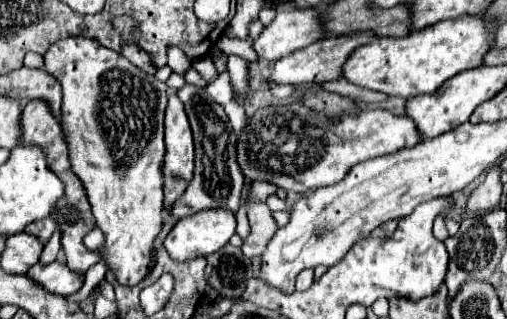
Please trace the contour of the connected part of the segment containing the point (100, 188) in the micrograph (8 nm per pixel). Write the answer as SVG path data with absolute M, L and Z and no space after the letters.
M70 37L70 39L62 39L62 41L56 41L54 45L50 45L50 49L44 55L44 71L50 73L52 77L56 77L58 83L62 85L62 129L66 129L72 171L82 181L82 185L86 189L86 197L92 205L92 213L96 217L96 225L100 227L100 231L106 237L104 245L98 249L98 253L104 259L108 271L114 273L114 277L120 285L130 285L130 287L138 285L150 271L154 239L162 231L162 223L164 223L164 219L162 219L162 197L164 197L162 195L162 157L166 153L164 151L164 109L166 109L166 101L168 101L168 87L166 87L166 83L154 79L154 75L146 75L142 69L132 65L120 53L116 53L104 45L98 45L98 41L90 41L86 37Z

